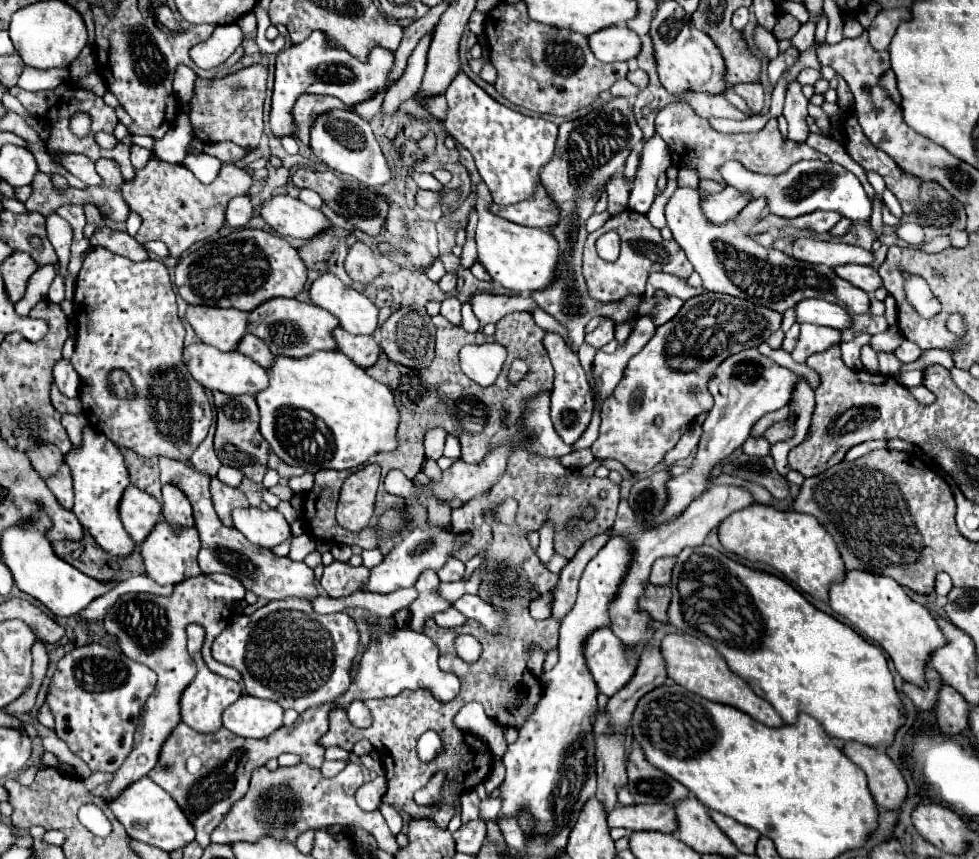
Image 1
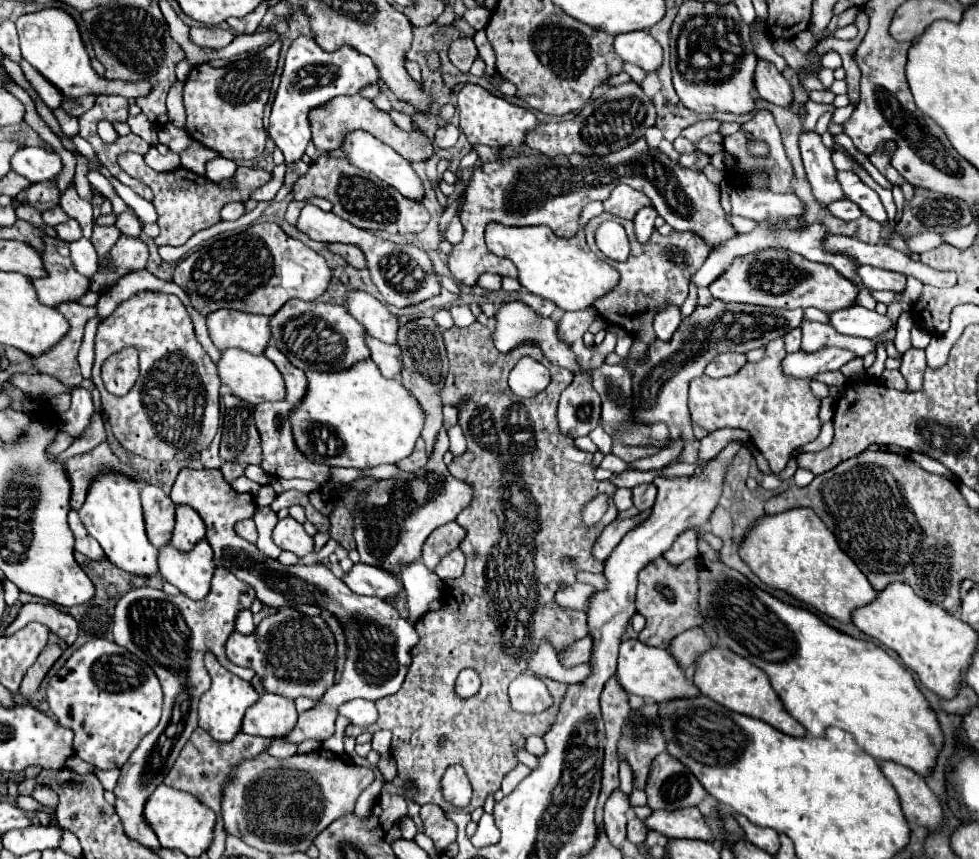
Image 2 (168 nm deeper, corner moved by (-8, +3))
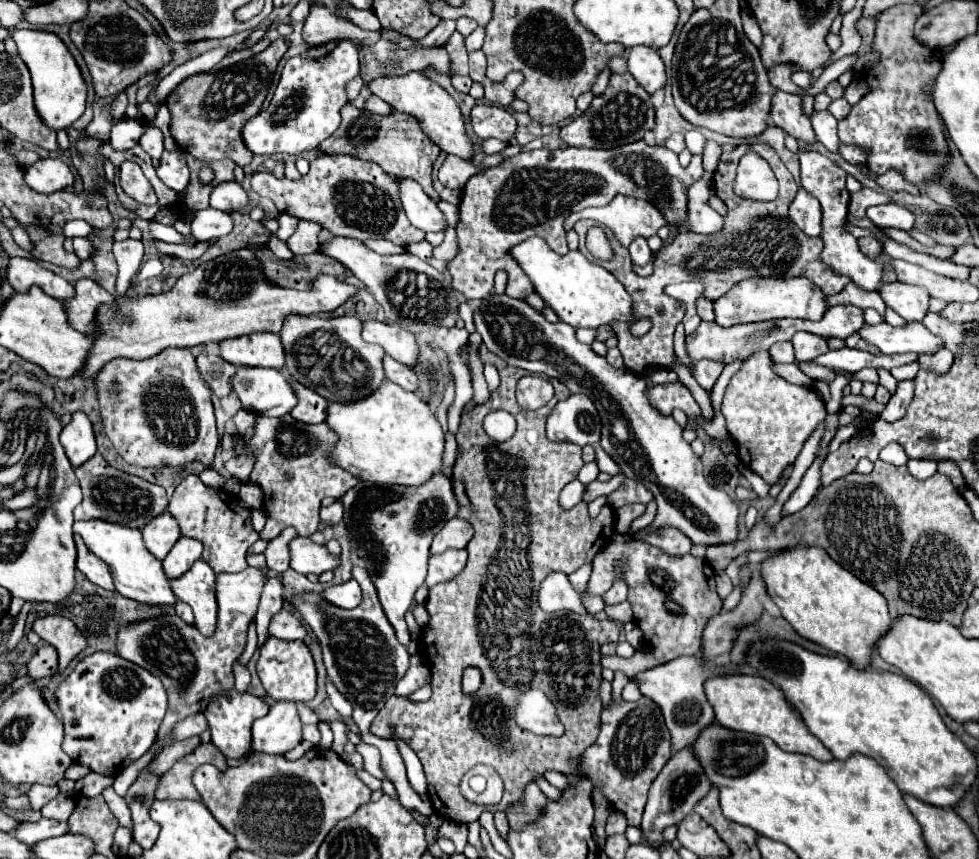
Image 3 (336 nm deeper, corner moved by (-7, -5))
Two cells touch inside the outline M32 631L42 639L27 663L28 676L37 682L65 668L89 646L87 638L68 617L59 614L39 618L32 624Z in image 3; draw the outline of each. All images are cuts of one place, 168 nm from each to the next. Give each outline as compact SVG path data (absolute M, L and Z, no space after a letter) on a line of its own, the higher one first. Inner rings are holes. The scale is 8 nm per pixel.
M59 614L45 616L34 621L32 626L32 631L35 631L43 642L55 647L59 673L63 673L71 661L89 646L87 638L68 617Z
M40 643L26 666L28 676L35 682L54 675L58 669L58 655L55 647Z

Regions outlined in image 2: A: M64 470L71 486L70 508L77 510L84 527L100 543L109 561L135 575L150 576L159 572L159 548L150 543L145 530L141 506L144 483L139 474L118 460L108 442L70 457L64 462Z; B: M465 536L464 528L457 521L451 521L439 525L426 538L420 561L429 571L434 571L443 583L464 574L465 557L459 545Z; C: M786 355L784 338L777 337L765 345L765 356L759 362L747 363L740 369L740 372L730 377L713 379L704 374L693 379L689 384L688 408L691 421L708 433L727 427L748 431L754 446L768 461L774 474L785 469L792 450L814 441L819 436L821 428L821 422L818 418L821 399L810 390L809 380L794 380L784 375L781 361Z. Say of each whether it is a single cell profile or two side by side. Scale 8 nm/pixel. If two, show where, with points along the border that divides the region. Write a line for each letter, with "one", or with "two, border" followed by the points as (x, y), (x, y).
A: two, border (138, 479), (114, 468), (99, 469), (88, 480), (88, 488), (78, 510)
B: two, border (458, 548), (456, 547), (451, 550), (435, 566), (434, 570)
C: one

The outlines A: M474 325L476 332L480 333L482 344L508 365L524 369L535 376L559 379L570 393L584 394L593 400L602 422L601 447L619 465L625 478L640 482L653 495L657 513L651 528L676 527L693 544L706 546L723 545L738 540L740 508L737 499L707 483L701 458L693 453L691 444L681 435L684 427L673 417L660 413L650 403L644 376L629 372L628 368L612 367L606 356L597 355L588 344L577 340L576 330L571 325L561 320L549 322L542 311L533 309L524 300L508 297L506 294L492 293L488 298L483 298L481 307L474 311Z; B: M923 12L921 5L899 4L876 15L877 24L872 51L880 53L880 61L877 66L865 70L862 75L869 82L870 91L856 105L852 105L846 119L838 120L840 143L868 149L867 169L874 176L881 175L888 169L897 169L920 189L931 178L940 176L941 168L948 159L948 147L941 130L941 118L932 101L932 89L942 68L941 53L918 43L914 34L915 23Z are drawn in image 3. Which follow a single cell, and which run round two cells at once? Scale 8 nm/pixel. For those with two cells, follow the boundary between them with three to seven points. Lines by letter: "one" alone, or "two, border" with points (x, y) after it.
A: one
B: one

